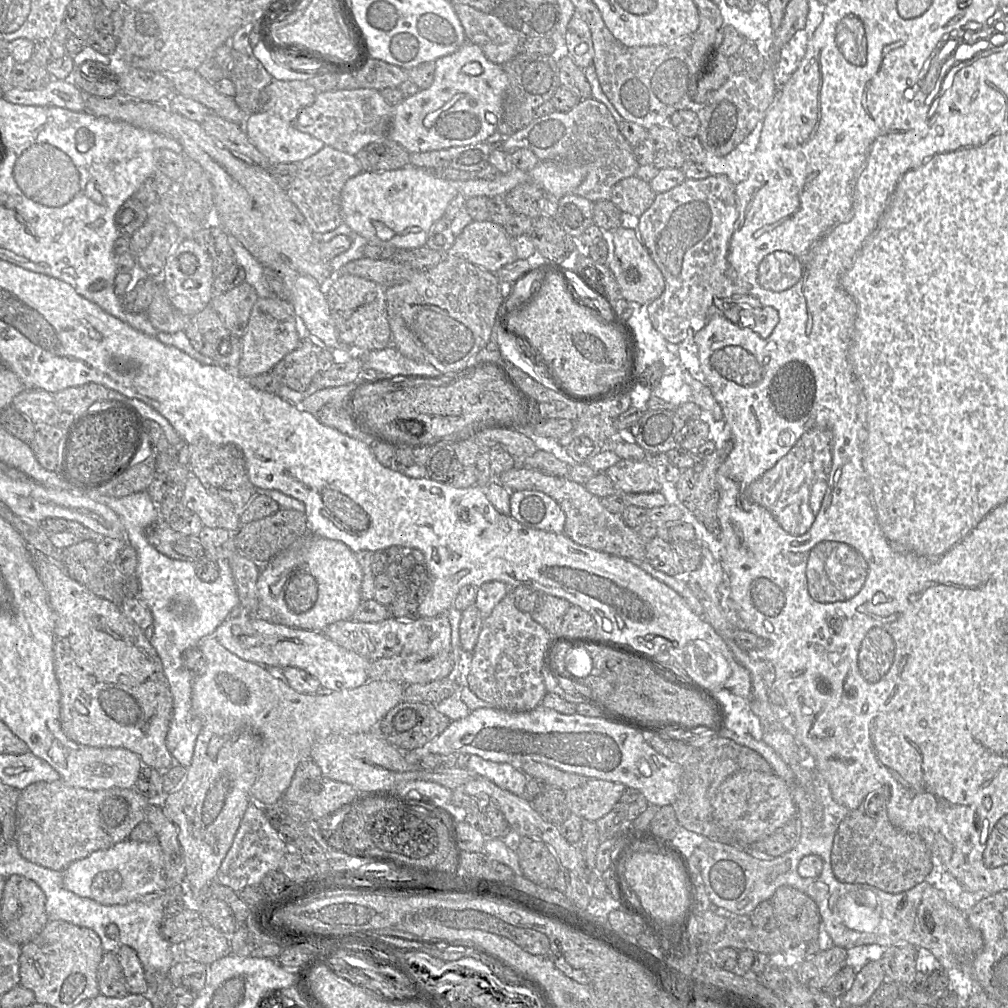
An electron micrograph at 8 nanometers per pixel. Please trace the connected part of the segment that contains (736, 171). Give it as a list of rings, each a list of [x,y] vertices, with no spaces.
[[[763,120],[759,121],[745,139],[724,156],[706,153],[702,166],[710,175],[726,175],[734,185],[746,180],[752,168],[762,128]]]

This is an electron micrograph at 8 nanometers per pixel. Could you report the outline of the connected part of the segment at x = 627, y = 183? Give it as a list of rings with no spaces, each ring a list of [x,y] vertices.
[[[631,176],[617,182],[610,195],[610,201],[622,213],[640,217],[653,203],[656,193],[649,183]]]

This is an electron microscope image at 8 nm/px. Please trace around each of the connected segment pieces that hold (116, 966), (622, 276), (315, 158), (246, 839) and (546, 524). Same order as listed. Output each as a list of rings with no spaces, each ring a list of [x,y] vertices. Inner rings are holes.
[[[104,952],[97,969],[99,994],[123,998],[129,994],[122,967],[116,953]]]
[[[619,226],[606,234],[609,234],[611,241],[609,269],[618,284],[622,298],[630,303],[648,306],[663,293],[665,281],[661,271],[639,241],[639,233],[634,229]]]
[[[325,145],[316,154],[297,163],[297,166],[297,175],[286,190],[289,199],[301,212],[315,235],[336,229],[343,222],[341,207],[343,186],[349,178],[362,171],[356,156]]]
[[[253,801],[248,805],[236,832],[231,848],[217,872],[216,881],[240,892],[247,886],[261,884],[270,871],[279,870],[280,861],[288,851],[288,845],[271,825],[265,812]]]
[[[541,491],[511,492],[509,515],[529,528],[564,533],[564,511],[553,498]]]

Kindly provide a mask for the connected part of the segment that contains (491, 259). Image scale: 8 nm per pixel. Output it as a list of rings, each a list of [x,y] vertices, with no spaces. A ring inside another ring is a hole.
[[[473,220],[455,237],[450,253],[496,273],[518,259],[511,238],[502,225],[491,220]]]

